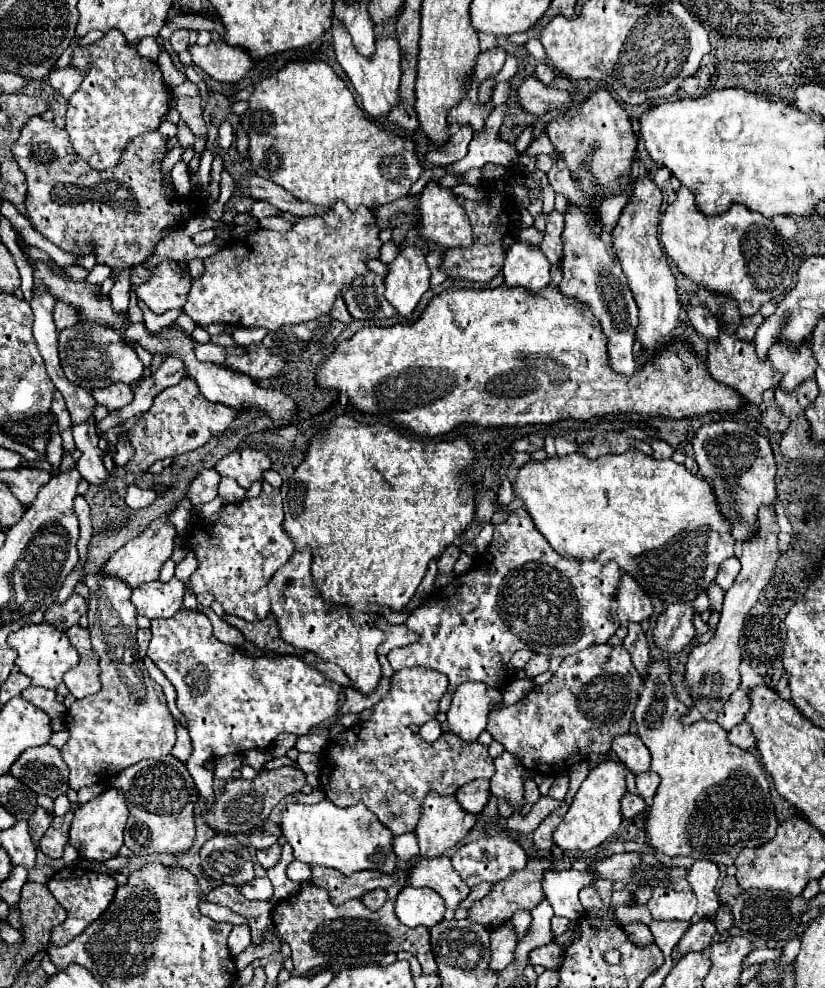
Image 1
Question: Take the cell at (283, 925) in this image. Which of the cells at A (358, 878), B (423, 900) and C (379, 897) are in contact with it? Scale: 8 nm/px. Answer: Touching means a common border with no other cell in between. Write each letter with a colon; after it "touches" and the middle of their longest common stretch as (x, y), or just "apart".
A: touches (329, 894)
B: touches (398, 918)
C: touches (370, 908)

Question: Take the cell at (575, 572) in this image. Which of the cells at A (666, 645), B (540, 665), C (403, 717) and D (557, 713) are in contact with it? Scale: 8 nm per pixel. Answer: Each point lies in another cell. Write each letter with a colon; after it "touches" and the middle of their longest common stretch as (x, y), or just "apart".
A: apart
B: touches (543, 653)
C: touches (436, 671)
D: touches (583, 649)

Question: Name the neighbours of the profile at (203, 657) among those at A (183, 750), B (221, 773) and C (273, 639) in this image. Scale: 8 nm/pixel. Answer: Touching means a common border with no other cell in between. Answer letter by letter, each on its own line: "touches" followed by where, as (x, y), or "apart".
A: touches (191, 743)
B: touches (226, 754)
C: touches (288, 654)

